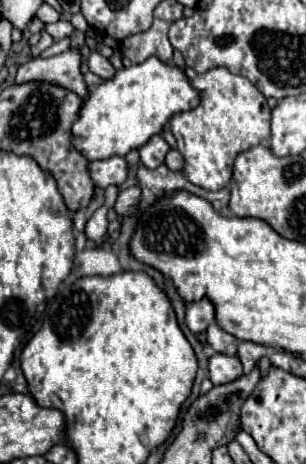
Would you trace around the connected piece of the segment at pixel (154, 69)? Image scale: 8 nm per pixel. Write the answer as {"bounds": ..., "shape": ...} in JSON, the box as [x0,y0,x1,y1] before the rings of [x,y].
{"bounds":[73,57,201,161],"shape":[[[149,57],[139,65],[125,67],[113,79],[95,87],[81,107],[81,117],[73,125],[75,149],[89,161],[127,155],[143,147],[153,135],[159,135],[169,119],[181,111],[191,111],[199,105],[201,93],[191,85],[187,73],[177,67]]]}

